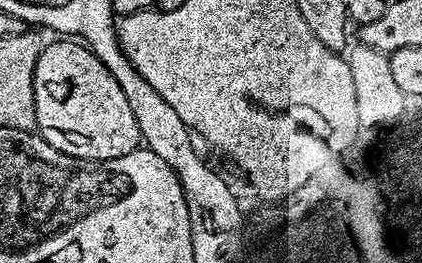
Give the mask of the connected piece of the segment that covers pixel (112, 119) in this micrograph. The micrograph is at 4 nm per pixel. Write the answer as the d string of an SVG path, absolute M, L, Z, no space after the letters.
M54 39L38 56L34 68L34 123L56 151L89 161L107 161L139 148L136 115L120 91L120 83L85 44Z

